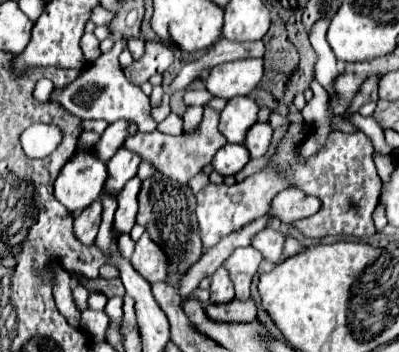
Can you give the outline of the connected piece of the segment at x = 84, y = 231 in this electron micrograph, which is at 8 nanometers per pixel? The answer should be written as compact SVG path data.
M94 200L90 208L82 210L74 220L74 234L84 244L94 244L94 236L98 234L98 220L102 218L102 202Z

